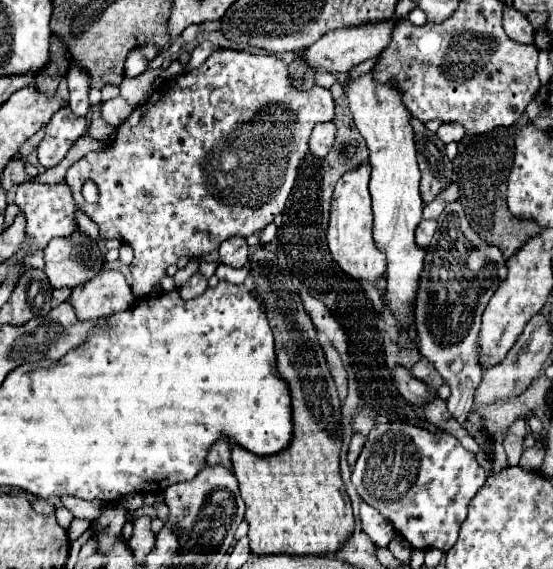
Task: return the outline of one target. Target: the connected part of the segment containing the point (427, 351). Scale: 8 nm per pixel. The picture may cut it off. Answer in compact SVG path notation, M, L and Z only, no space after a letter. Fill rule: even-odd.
M451 202L439 216L439 230L427 246L421 288L415 304L415 328L419 332L419 352L437 368L451 386L447 408L461 424L473 410L473 396L481 384L483 368L479 364L479 328L485 306L501 286L507 272L507 260L497 246L485 244L467 222L459 202Z

